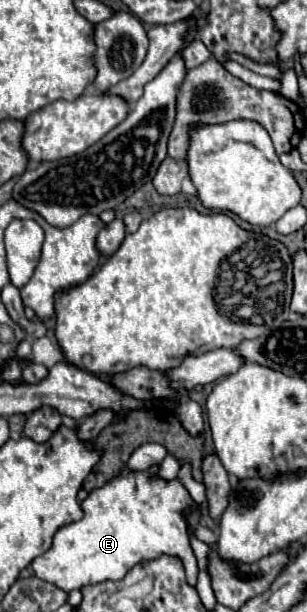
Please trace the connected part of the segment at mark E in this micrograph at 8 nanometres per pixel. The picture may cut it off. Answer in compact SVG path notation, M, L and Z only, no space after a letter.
M152 467L142 473L122 471L122 475L112 479L108 485L90 491L89 496L81 502L84 512L82 519L78 523L60 527L54 533L50 549L30 563L34 575L42 581L54 583L56 587L60 587L64 591L72 591L72 589L82 589L84 585L100 583L100 581L108 581L108 579L118 581L140 561L156 559L160 555L176 555L182 559L187 582L192 587L196 587L198 563L196 563L194 551L190 547L188 533L184 533L184 517L180 515L182 509L190 511L190 507L196 507L196 503L192 501L190 493L184 489L184 485L178 479L164 481L160 477L152 477L152 471L156 471L156 469L158 467Z

